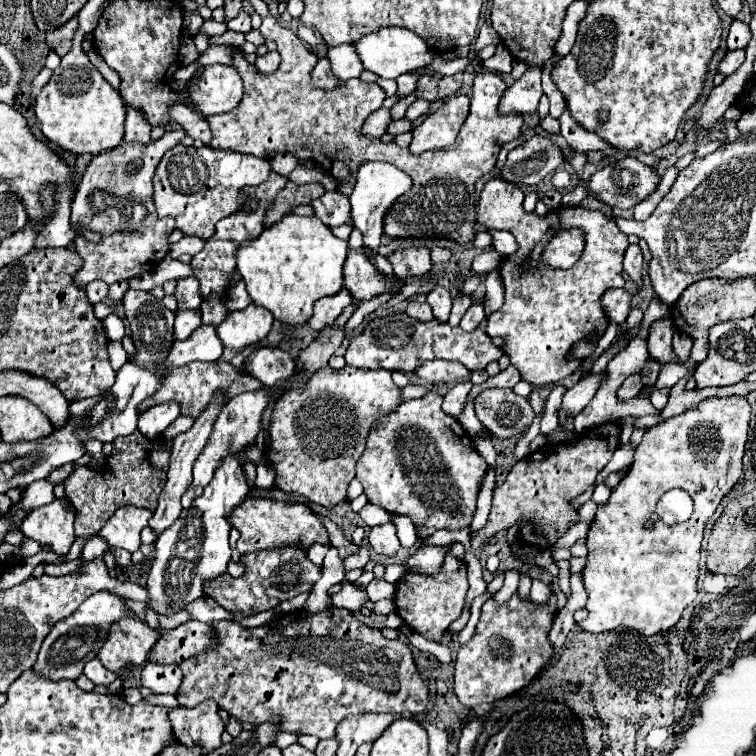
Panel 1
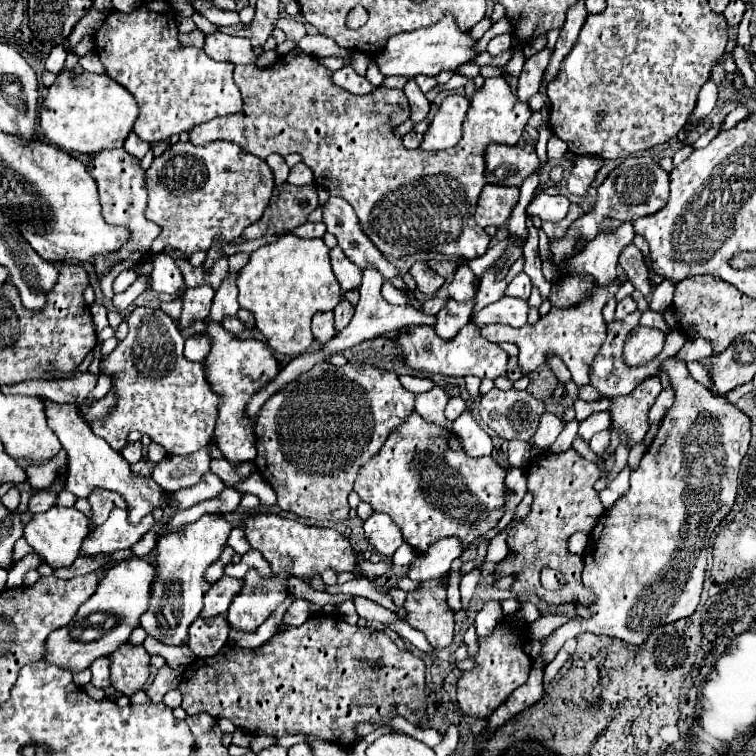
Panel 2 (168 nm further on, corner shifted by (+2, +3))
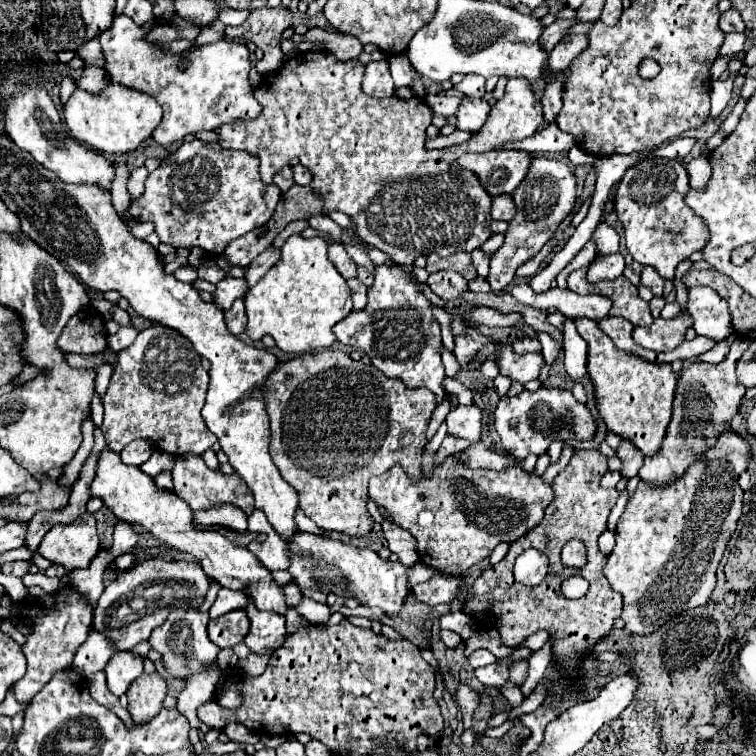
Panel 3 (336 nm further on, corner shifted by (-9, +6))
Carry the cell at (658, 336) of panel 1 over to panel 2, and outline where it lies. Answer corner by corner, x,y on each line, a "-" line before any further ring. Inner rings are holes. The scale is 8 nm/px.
674,357
666,359
662,363
662,371
668,373
676,391
674,405
660,421
658,435
648,453
642,457
640,467
632,473
630,489
610,511
604,513
604,517
600,517
590,533
588,549
582,555
586,563
582,583
596,595
596,603
588,607
592,611
592,619
578,617
552,631
542,645
544,665
556,657
566,639
576,637
578,633
590,631
640,645
656,627
692,615
700,603
710,537
734,505
738,469
750,443
750,419
724,397
716,397
712,391
696,383
684,361
676,361

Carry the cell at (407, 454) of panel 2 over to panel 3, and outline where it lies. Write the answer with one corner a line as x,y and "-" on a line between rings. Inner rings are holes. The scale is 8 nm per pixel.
449,454
441,464
433,464
431,476
425,476
425,472
421,472
417,482
413,482
407,476
401,464
391,466
385,474
369,480
369,498
379,508
385,508
397,526
413,534
423,564
429,564
441,570
443,574
457,576
457,574
465,574
473,564
487,558
501,540
515,542
531,528
535,528
541,522
545,508
553,498
553,490
551,486
543,484
539,476
531,476
517,466
505,468
501,472
483,470
483,468
473,470
467,468
467,464
461,458
457,458
457,454

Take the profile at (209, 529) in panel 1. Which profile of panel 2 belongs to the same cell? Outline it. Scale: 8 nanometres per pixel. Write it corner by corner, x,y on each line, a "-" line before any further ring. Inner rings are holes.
204,515
196,523
186,525
184,531
158,539
158,579
152,587
150,607
140,619
140,627
146,631
146,635
174,647
188,643
188,627
194,619
198,619
202,611
202,597
210,589
210,585
204,581
204,571
220,557
230,531
232,525
224,521
222,515

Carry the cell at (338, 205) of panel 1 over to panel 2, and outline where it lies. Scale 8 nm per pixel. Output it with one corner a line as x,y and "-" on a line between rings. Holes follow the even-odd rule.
330,197
324,203
324,225
328,233
332,233
338,241
338,247
344,251
344,255
360,269
364,265
376,265
380,273
384,273
384,279
400,277
398,269
372,245
372,241
362,233
358,225
358,217
352,211
352,205
340,197

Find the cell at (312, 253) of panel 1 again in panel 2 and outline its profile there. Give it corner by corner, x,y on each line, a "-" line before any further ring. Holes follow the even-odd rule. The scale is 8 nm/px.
282,235
278,241
254,251
250,255
248,265
240,271
238,305
242,309
248,309
254,315
256,329
266,337
268,347
272,347
274,351
278,351
282,355
298,357
298,355
306,353
314,341
312,331
310,331
310,321
312,321
314,313
332,311
342,297
340,285
330,267
328,251
330,249
324,245
322,239
302,239
296,235

